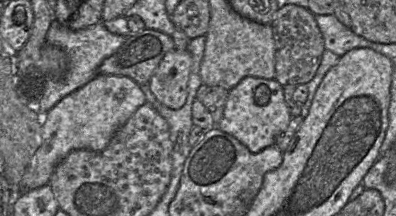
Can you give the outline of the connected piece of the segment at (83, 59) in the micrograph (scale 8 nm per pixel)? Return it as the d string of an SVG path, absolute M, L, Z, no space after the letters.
M54 19L48 30L46 41L51 45L61 48L66 53L68 57L68 69L65 75L58 80L50 78L44 80L42 98L39 104L34 105L38 113L46 114L66 95L94 79L99 74L98 69L101 63L113 55L125 42L127 37L110 32L103 22L84 29L72 30Z

